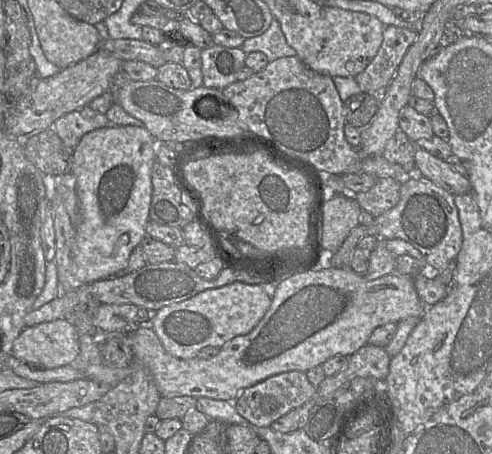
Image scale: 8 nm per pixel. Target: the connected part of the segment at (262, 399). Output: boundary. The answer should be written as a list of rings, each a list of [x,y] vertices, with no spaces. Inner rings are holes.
[[[289,371],[270,376],[246,388],[233,403],[238,413],[251,424],[258,427],[269,427],[280,417],[309,401],[315,395],[316,389],[317,387],[307,379],[305,372]]]

